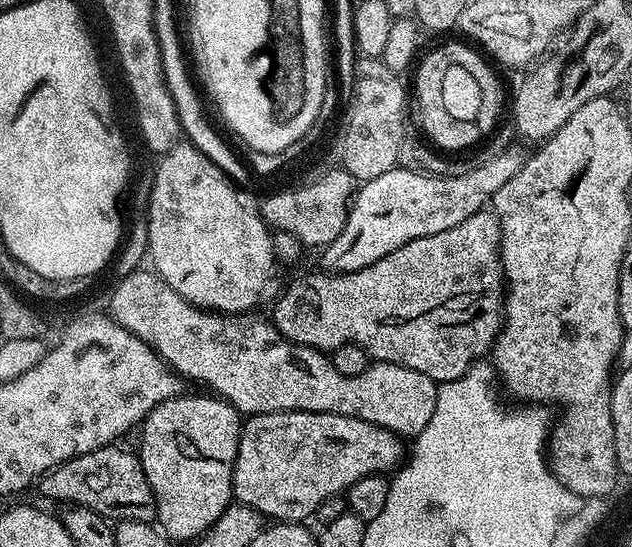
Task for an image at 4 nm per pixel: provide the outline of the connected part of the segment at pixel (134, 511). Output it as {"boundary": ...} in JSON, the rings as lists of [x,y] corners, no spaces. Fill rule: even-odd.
{"boundary":[[[120,444],[103,446],[94,452],[86,452],[77,458],[66,460],[61,466],[56,466],[51,472],[39,479],[40,494],[44,498],[56,497],[63,504],[73,506],[88,506],[94,512],[104,515],[109,520],[138,520],[152,522],[156,518],[156,497],[152,494],[150,484],[146,480],[146,472],[142,468],[139,457],[128,450],[123,450]]]}

